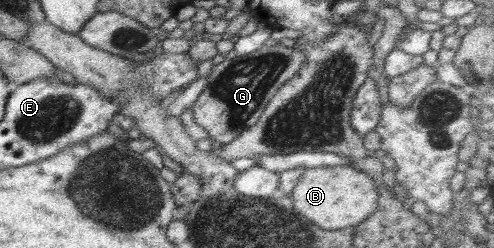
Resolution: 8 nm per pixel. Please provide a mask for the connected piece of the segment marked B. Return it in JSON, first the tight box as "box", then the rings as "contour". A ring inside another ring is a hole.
{"box":[289,166,379,230],"contour":[[[351,166],[305,168],[301,180],[295,184],[289,197],[295,204],[295,210],[309,223],[316,224],[323,230],[341,230],[355,227],[377,210],[379,193],[375,186],[374,177]]]}

